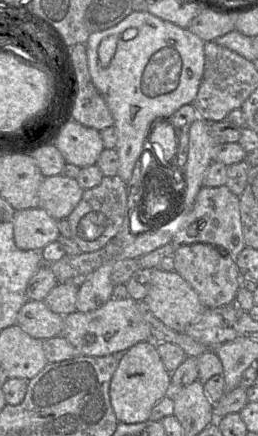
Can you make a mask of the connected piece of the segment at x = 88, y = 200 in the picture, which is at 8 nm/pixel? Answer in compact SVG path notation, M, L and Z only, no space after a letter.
M103 176L102 181L83 195L67 217L71 230L71 239L78 245L82 253L95 252L103 248L120 230L127 207L127 184L119 177Z

